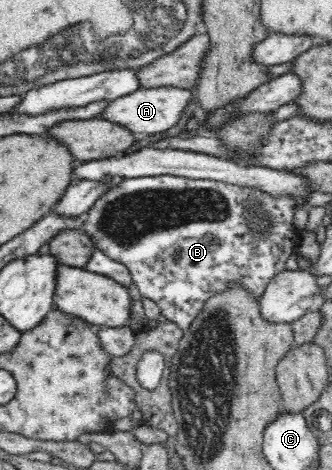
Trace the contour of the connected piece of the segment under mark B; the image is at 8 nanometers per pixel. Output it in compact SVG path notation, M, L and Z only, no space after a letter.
M158 175L155 177L136 177L123 179L115 186L111 185L107 191L95 201L91 209L86 213L86 219L78 228L91 238L91 243L96 249L101 250L107 257L125 265L130 271L132 283L139 289L142 297L147 297L158 304L161 313L170 321L175 322L183 330L189 329L193 320L198 317L199 312L204 308L206 301L214 295L220 294L229 288L241 286L245 288L255 300L259 301L262 293L275 275L285 269L285 263L291 255L297 253L299 231L294 227L295 210L300 203L292 195L271 195L255 187L241 187L224 181L213 181L212 179L187 179L175 175Z

